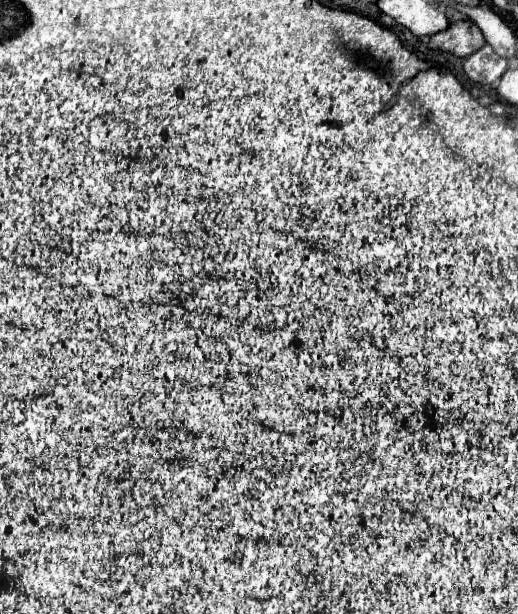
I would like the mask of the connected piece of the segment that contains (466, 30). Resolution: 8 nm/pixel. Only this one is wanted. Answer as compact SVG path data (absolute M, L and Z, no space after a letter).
M467 20L451 22L447 30L433 34L429 40L431 50L443 50L461 58L473 54L481 46L485 46L485 38L481 30L473 22L467 22Z

